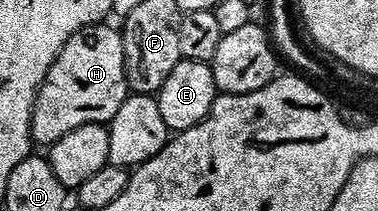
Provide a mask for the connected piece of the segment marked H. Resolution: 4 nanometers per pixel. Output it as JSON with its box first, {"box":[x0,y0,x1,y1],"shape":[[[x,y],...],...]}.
{"box":[31,22,129,147],"shape":[[[99,22],[74,32],[46,73],[31,116],[31,138],[36,146],[49,147],[73,131],[79,121],[111,120],[129,96],[122,32],[107,24]]]}

